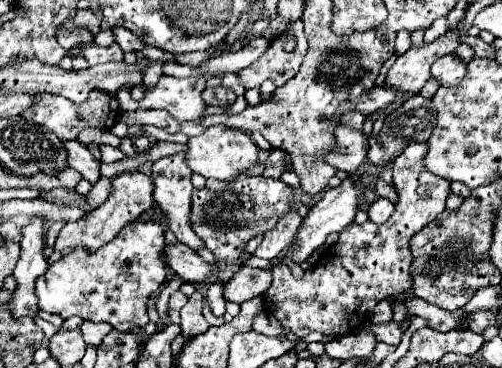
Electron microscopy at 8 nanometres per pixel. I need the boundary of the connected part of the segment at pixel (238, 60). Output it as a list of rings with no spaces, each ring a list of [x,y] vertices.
[[[256,38],[256,48],[244,46],[238,52],[220,54],[220,56],[210,58],[208,62],[200,64],[200,68],[204,72],[208,72],[210,76],[216,76],[220,72],[238,72],[238,70],[250,66],[254,62],[254,58],[258,58],[262,52],[266,52],[266,48],[268,48],[268,42],[264,38]]]

